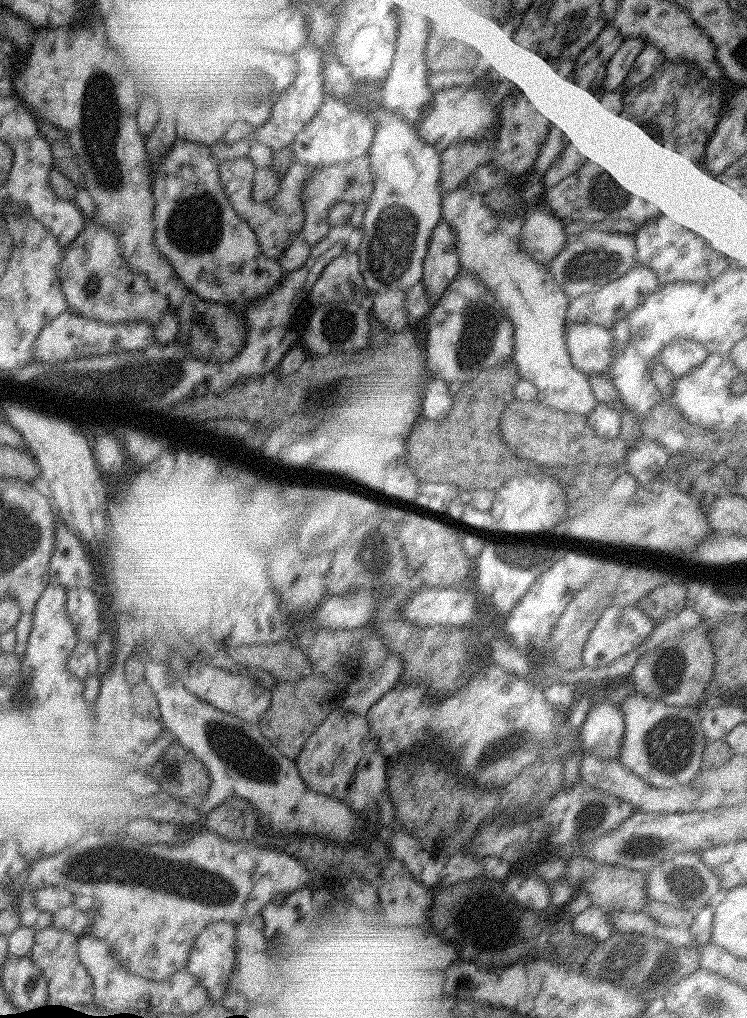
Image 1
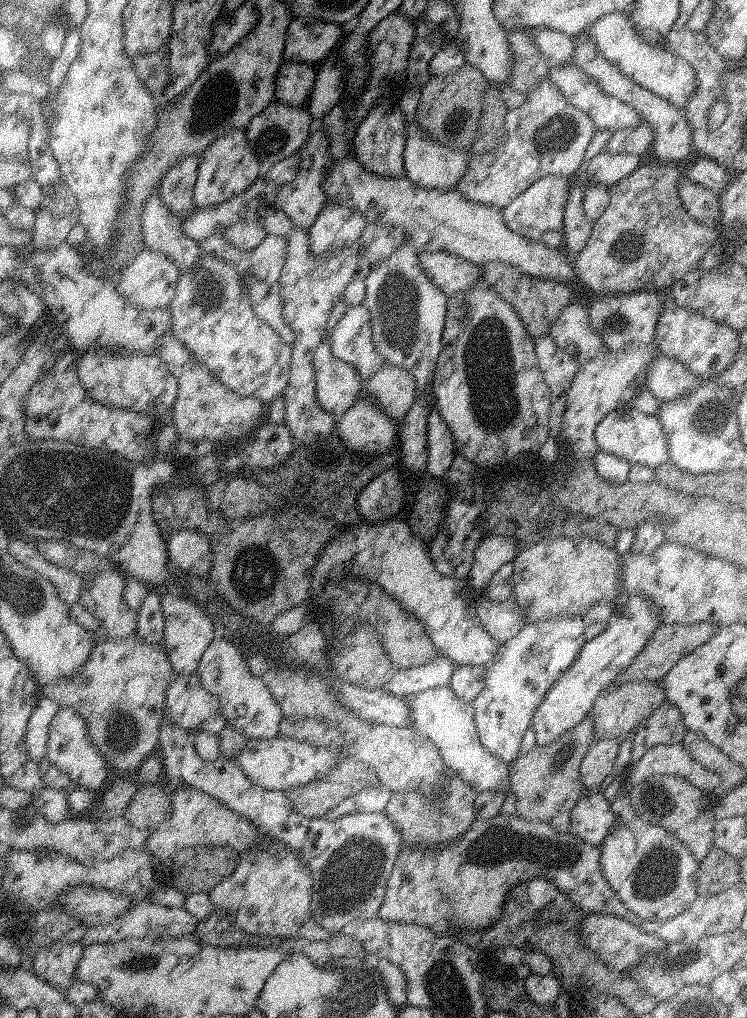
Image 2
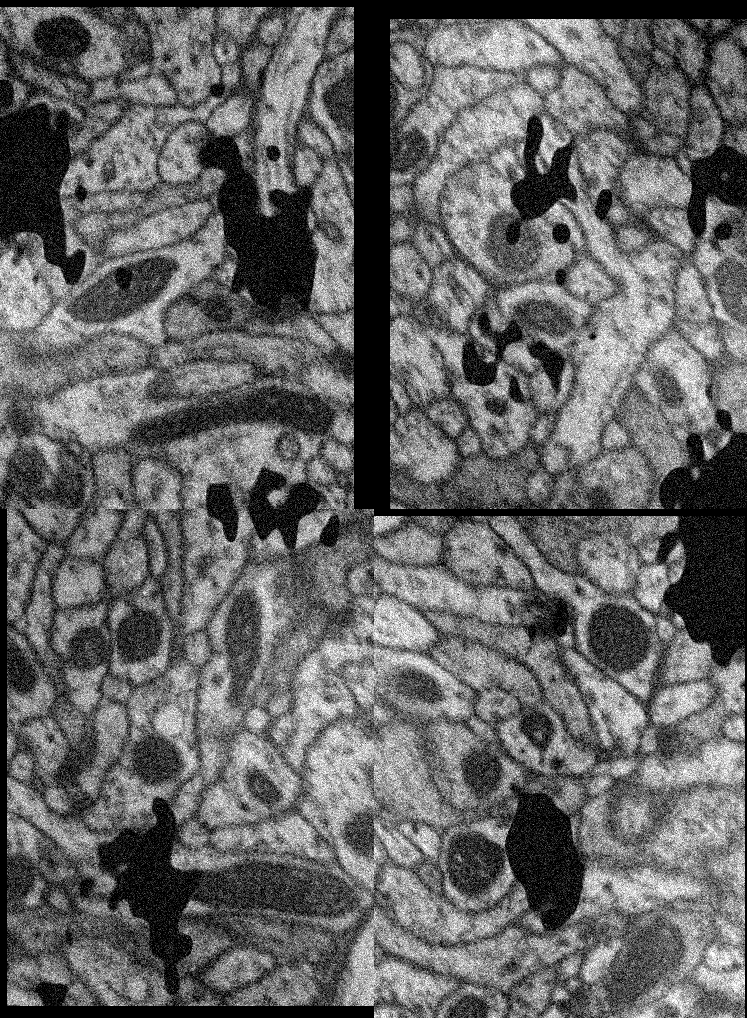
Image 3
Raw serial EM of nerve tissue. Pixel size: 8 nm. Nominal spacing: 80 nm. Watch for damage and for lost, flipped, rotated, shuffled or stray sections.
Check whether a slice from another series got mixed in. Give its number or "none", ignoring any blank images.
none

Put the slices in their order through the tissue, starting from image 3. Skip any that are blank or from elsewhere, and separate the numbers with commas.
3, 1, 2

